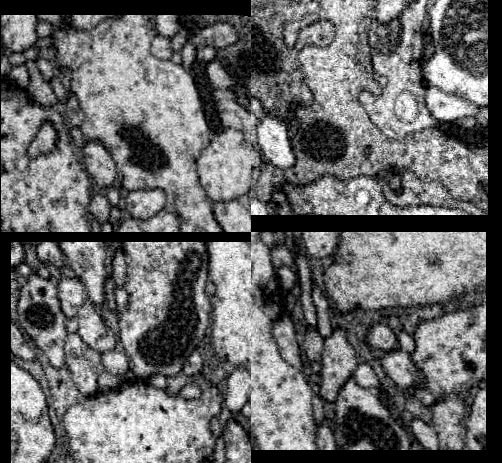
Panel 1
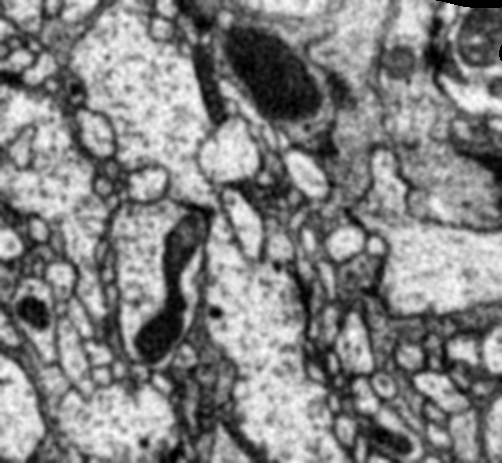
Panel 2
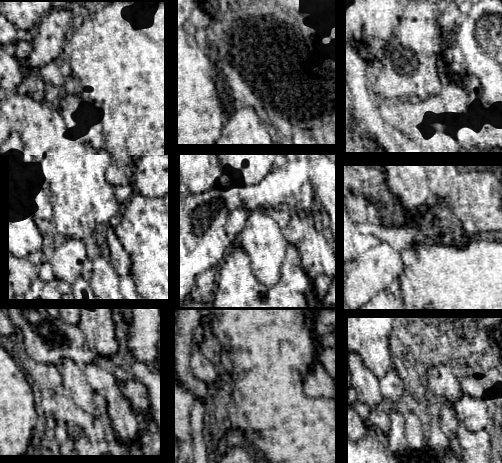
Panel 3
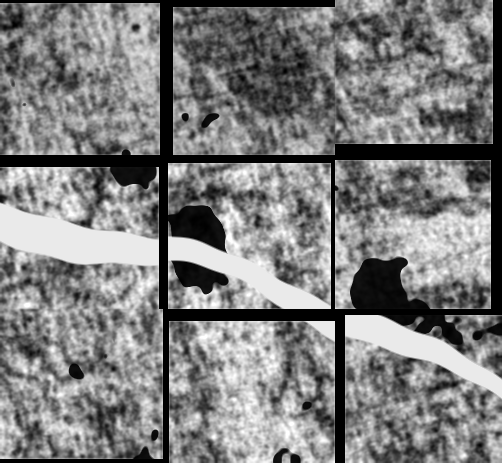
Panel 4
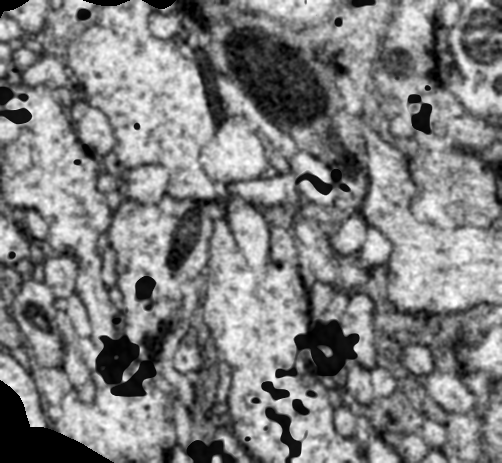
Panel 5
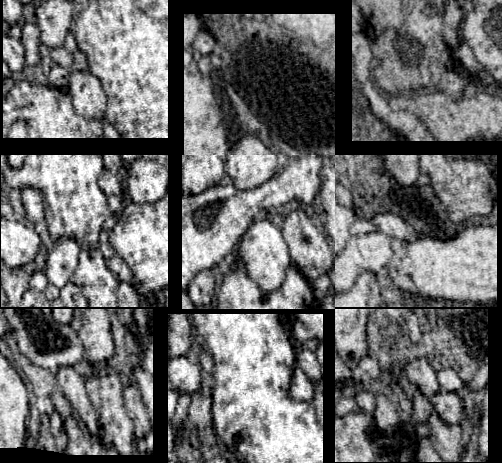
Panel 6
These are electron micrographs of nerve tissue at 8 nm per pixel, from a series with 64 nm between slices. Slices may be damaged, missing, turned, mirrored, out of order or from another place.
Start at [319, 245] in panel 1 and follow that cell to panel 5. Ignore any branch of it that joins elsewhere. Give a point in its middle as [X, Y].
[350, 240]

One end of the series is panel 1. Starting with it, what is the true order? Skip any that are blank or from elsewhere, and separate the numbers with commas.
1, 2, 5, 4, 3, 6

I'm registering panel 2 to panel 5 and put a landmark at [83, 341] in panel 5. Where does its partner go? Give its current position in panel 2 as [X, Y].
[83, 341]

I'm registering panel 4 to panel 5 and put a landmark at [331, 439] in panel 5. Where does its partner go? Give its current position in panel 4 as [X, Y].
[311, 460]

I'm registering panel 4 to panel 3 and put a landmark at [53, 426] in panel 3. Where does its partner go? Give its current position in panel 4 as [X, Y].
[37, 439]

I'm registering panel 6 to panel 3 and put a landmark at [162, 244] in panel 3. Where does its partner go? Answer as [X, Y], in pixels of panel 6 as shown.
[154, 252]

